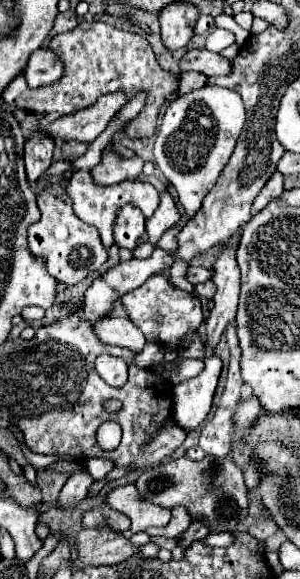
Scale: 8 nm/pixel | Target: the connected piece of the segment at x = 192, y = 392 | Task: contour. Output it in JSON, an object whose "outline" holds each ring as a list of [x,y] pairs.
{"outline":[[[205,357],[205,369],[199,377],[183,381],[173,389],[173,417],[187,431],[199,427],[211,411],[215,387],[221,373],[219,357]]]}

